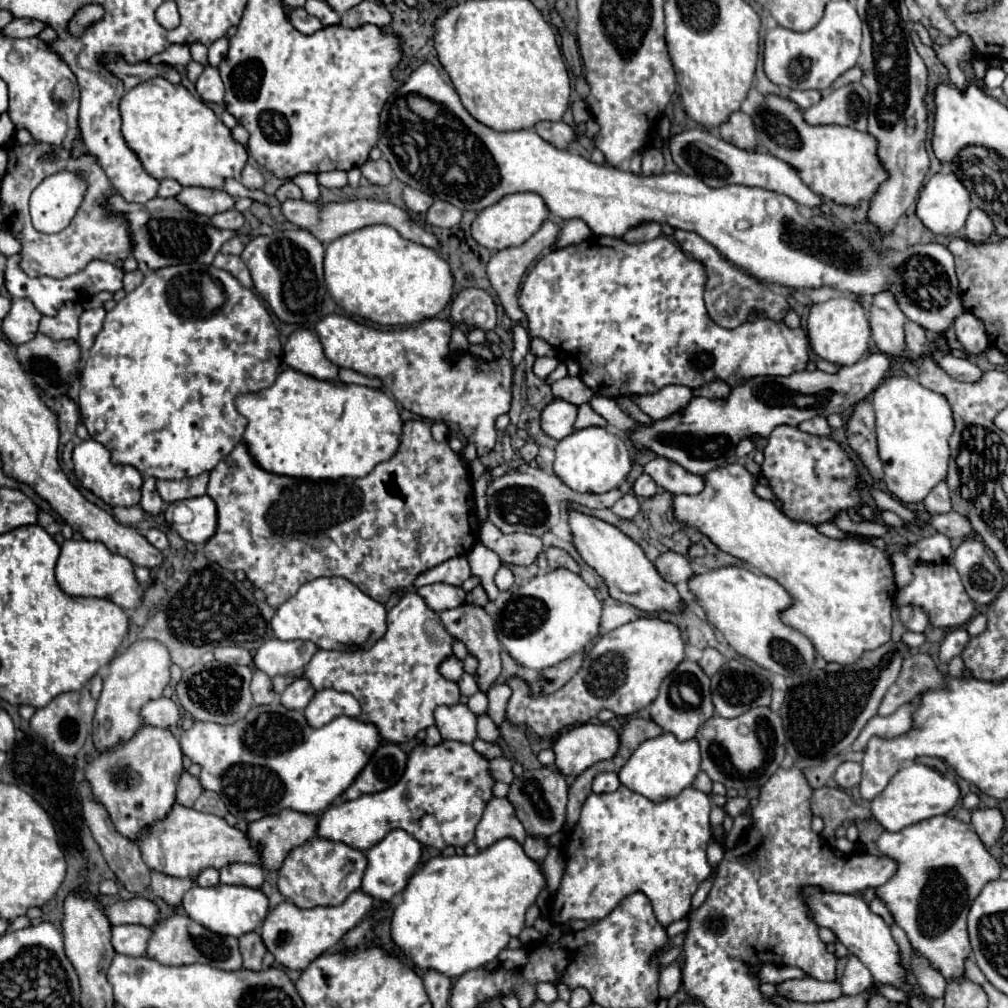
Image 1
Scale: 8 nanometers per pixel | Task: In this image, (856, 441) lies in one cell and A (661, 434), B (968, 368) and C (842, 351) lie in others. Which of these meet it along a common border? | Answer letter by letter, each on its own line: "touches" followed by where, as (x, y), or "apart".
A: touches (858, 403)
B: apart
C: apart

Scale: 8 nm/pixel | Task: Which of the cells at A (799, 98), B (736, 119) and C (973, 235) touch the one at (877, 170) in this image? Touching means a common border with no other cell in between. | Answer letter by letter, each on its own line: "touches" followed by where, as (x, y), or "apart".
A: touches (794, 103)
B: touches (756, 131)
C: apart

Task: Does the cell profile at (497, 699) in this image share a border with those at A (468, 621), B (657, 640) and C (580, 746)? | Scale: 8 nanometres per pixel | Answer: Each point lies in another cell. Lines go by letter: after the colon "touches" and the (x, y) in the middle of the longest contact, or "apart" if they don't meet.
A: touches (491, 686)
B: touches (510, 695)
C: apart

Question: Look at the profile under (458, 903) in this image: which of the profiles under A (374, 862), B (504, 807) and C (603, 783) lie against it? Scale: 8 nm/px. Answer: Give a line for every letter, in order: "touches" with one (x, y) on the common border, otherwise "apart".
A: touches (408, 882)
B: touches (500, 839)
C: apart

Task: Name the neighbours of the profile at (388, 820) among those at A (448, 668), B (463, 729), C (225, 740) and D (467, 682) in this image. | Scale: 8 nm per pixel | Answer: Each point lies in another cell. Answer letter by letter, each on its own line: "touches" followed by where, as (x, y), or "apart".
A: apart
B: touches (457, 740)
C: touches (327, 808)
D: apart

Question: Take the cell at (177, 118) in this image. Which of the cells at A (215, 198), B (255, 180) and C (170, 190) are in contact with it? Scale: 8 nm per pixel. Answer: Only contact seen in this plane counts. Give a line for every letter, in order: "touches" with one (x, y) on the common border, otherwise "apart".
A: touches (203, 187)
B: touches (242, 170)
C: touches (173, 178)

